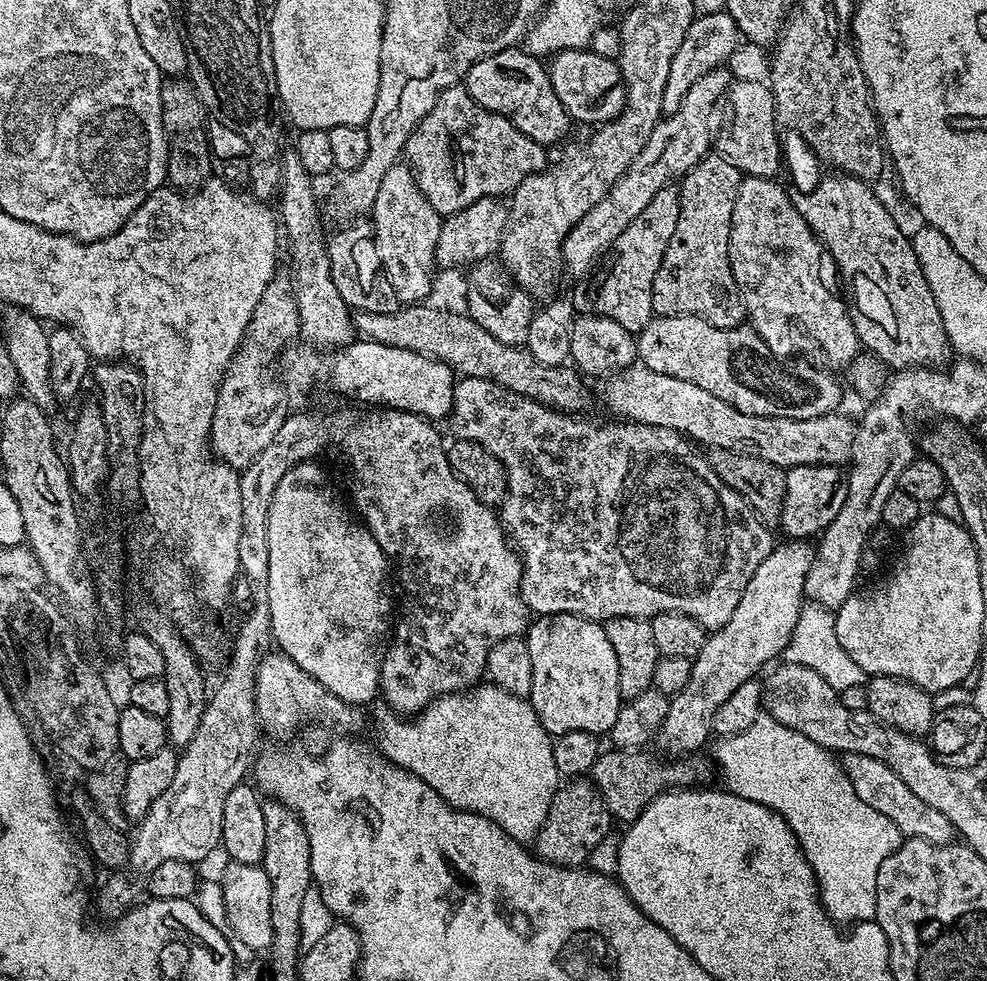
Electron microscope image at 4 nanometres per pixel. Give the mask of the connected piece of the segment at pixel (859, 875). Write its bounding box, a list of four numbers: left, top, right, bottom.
[714,714,902,921]

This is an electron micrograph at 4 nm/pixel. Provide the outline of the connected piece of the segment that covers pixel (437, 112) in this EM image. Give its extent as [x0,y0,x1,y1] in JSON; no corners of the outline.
[402,86,550,218]

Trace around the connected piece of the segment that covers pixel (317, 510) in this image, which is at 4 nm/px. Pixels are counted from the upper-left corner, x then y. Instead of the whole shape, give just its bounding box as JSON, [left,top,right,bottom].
[268,462,390,706]

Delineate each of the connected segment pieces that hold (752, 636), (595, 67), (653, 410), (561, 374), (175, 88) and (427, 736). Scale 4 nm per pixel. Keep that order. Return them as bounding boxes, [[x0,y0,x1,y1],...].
[[658,540,814,757],[547,47,624,126],[604,366,856,470],[354,302,588,414],[161,78,214,190],[379,682,562,841]]

